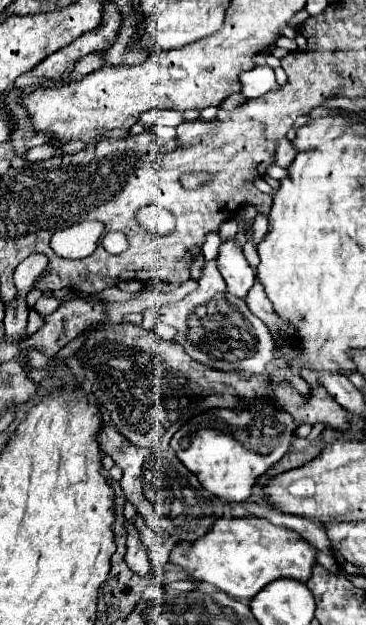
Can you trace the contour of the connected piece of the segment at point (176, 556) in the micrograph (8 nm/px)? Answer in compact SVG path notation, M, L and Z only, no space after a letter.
M220 518L214 528L194 544L176 544L170 560L198 582L214 584L222 592L248 602L274 580L290 578L306 582L316 566L316 548L294 530L276 526L264 518Z

